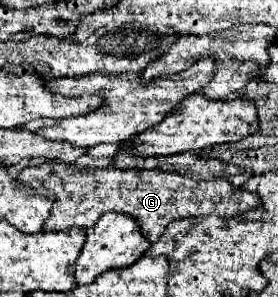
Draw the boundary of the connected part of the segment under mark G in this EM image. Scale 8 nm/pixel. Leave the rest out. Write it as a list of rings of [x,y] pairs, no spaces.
[[[45,161],[39,167],[25,169],[19,177],[21,183],[29,187],[45,187],[55,191],[53,215],[49,215],[45,223],[45,231],[65,231],[71,227],[93,227],[99,217],[107,211],[121,211],[133,215],[145,237],[155,243],[167,229],[171,221],[185,217],[203,217],[203,215],[219,215],[219,217],[235,217],[249,209],[261,205],[257,193],[249,193],[241,187],[231,185],[225,179],[209,179],[195,181],[183,177],[173,171],[161,169],[79,169],[75,163],[63,161]]]

